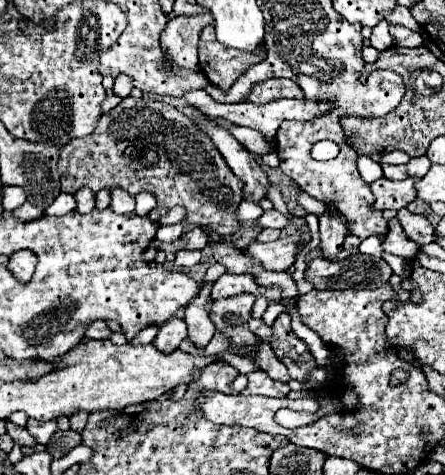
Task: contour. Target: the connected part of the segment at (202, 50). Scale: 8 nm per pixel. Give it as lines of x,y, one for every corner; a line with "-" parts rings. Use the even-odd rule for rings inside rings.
207,25
201,31
199,39
199,66
209,79
209,83
217,85
223,91
229,91
229,87
235,83
237,77
245,73
245,69
265,59
265,51
265,45
259,45
251,53
229,49
217,41
215,25

